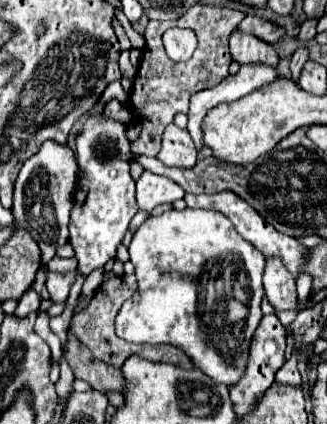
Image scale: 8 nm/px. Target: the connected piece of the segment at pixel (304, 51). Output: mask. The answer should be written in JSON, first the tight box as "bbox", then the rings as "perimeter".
{"bbox":[290,47,309,82],"perimeter":[[[299,47],[290,60],[291,78],[297,82],[301,73],[301,67],[305,65],[305,61],[309,59],[309,49],[307,47]]]}

